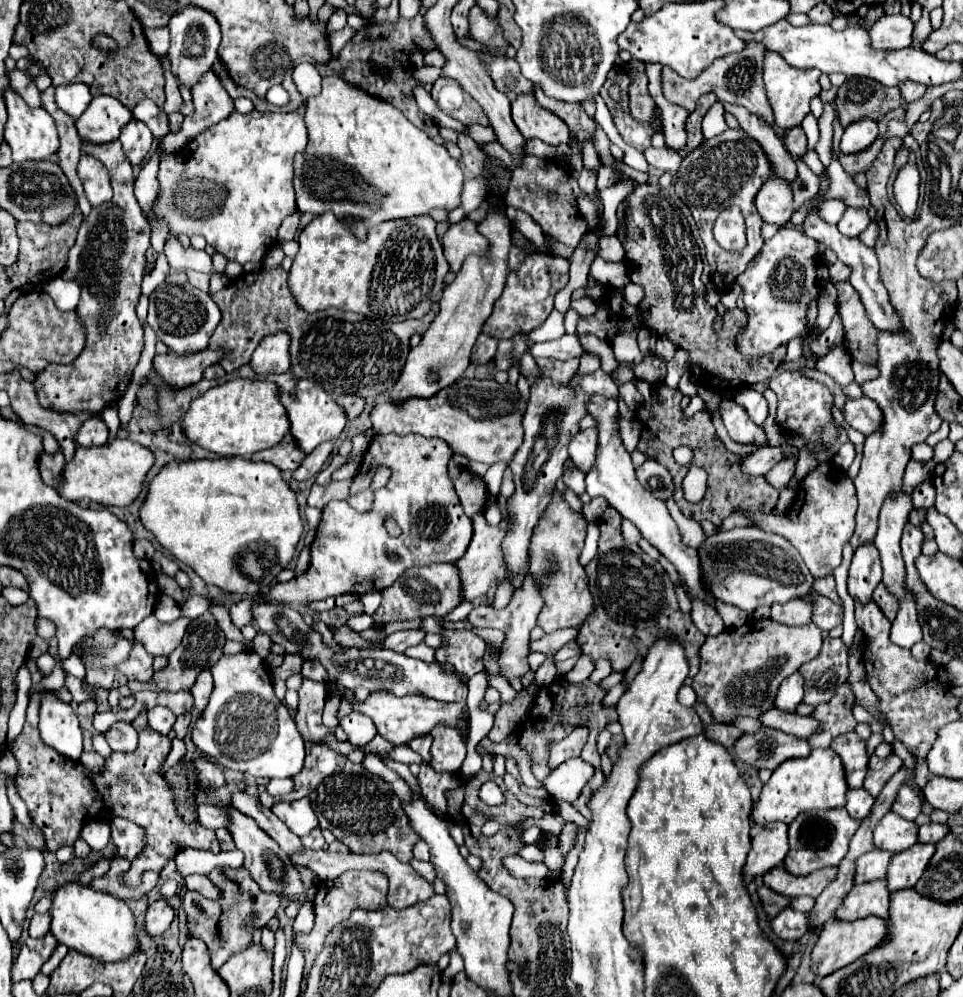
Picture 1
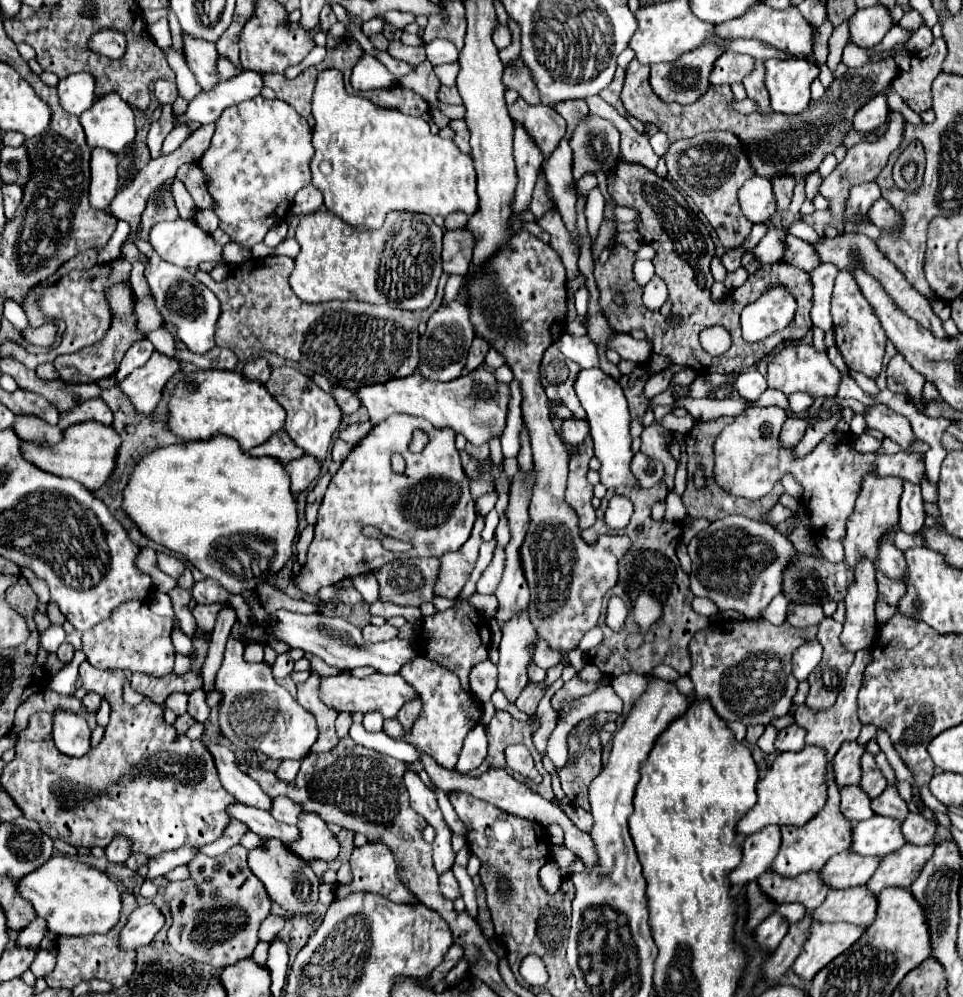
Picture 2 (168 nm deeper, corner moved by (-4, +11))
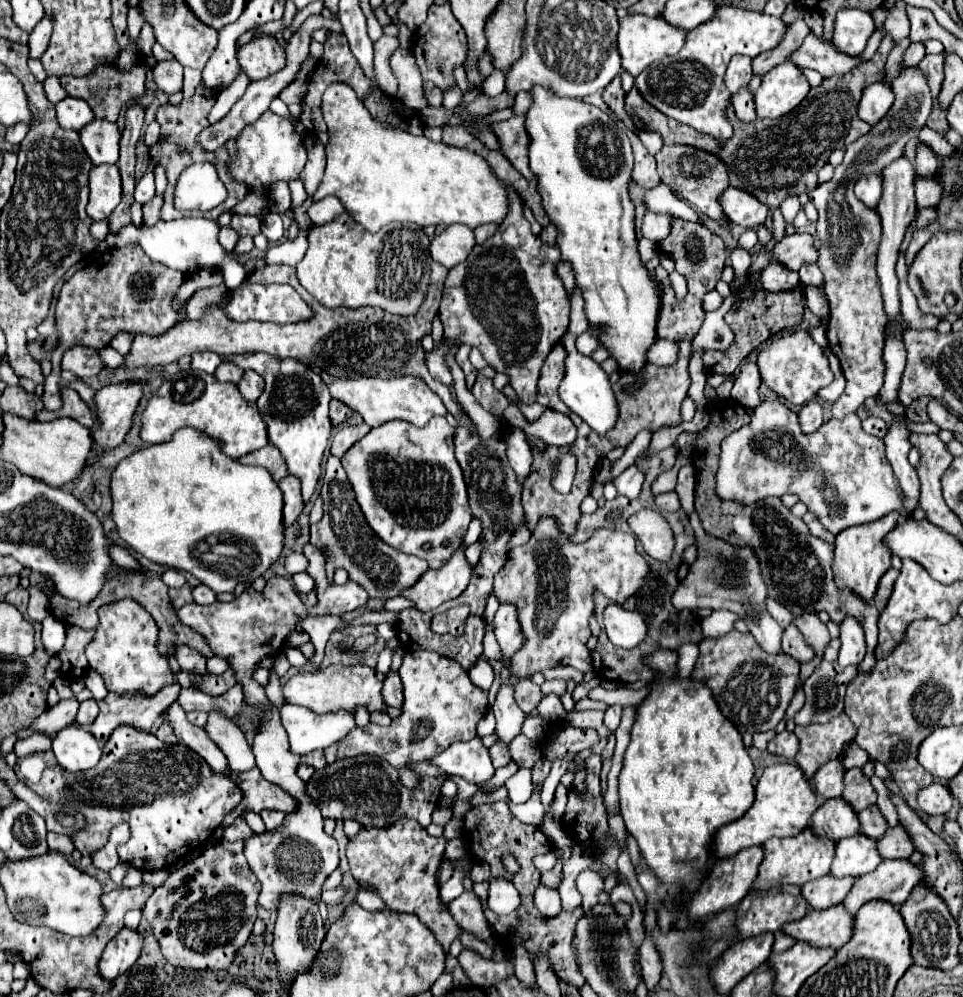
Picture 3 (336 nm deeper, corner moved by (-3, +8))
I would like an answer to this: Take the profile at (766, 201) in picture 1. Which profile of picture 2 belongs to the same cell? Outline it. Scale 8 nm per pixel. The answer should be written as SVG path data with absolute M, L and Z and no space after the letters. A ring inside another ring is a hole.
M753 177L739 189L739 203L749 221L767 221L775 213L775 193L767 177Z

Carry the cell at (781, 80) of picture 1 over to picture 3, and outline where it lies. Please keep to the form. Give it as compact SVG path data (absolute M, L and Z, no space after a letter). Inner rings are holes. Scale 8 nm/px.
M784 62L774 66L754 94L758 118L778 118L794 110L808 94L810 84L796 64Z

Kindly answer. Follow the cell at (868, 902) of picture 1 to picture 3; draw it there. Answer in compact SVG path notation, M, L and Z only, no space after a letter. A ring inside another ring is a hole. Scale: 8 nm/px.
M838 904L824 912L808 912L802 920L784 924L780 930L796 942L838 950L850 940L852 924L854 916Z

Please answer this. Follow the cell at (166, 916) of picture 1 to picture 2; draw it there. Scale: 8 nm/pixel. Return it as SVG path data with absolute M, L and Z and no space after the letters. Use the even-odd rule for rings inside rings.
M155 903L137 907L129 917L129 923L121 931L121 947L129 951L151 943L163 925L165 925L165 915Z

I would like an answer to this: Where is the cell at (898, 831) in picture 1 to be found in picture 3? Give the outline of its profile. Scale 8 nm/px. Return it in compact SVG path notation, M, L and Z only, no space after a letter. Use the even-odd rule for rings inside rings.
M854 834L836 844L830 874L834 878L844 878L844 876L856 878L872 872L880 864L880 860L882 858L878 856L876 840L864 834Z

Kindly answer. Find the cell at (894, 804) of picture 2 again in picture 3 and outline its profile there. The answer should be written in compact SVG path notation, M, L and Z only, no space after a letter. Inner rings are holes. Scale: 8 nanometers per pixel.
M870 806L862 812L858 812L858 822L860 822L860 834L872 836L872 838L882 838L886 832L886 820L878 812L876 806Z

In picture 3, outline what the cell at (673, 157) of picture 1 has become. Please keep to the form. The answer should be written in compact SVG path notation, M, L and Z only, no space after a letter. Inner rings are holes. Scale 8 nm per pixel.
M640 130L638 138L642 140L642 144L646 146L646 150L650 154L656 154L662 148L662 136L658 132L644 132L644 130Z

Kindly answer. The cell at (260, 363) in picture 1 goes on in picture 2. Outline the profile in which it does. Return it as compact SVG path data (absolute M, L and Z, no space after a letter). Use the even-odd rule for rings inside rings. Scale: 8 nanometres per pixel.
M257 357L257 359L249 359L243 367L243 375L247 379L259 379L259 381L267 381L271 375L271 363L265 357Z

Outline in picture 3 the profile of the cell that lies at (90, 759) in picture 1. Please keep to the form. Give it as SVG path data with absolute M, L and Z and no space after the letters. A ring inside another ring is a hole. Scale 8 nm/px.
M174 682L168 688L162 688L152 698L142 694L116 696L114 692L110 692L104 700L98 700L100 714L92 722L90 732L96 736L100 744L104 744L110 738L110 734L122 724L138 728L140 732L148 732L156 718L178 698L178 692L178 682Z

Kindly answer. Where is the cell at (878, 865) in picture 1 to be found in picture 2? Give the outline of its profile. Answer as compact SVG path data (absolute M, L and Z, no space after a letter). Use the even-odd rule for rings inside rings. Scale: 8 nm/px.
M851 849L831 857L827 865L821 869L821 877L833 889L847 889L853 885L867 883L875 869L879 867L881 857L859 857L851 853Z

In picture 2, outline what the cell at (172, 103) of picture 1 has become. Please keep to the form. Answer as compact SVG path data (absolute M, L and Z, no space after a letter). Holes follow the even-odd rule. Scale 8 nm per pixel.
M161 19L161 21L157 21L155 25L151 25L151 27L149 27L149 33L151 33L155 45L159 45L159 49L165 51L165 49L171 47L171 33L169 33L169 23L167 23L167 19Z

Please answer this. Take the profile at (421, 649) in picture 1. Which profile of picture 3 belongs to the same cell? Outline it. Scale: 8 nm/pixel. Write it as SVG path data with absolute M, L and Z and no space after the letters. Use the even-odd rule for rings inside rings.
M476 660L474 666L468 670L470 674L470 680L478 686L478 688L484 688L484 690L490 690L492 682L494 682L494 668L490 666L490 662L486 660Z

